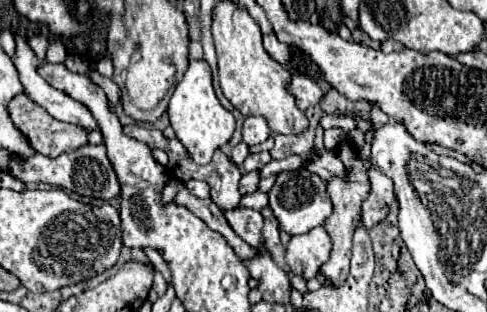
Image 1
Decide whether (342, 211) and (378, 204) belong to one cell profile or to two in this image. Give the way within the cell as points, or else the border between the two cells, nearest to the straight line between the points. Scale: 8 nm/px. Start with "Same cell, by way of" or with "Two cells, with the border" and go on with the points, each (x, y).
Two cells, with the border (356, 149), (370, 180), (369, 195), (362, 203), (361, 224)

